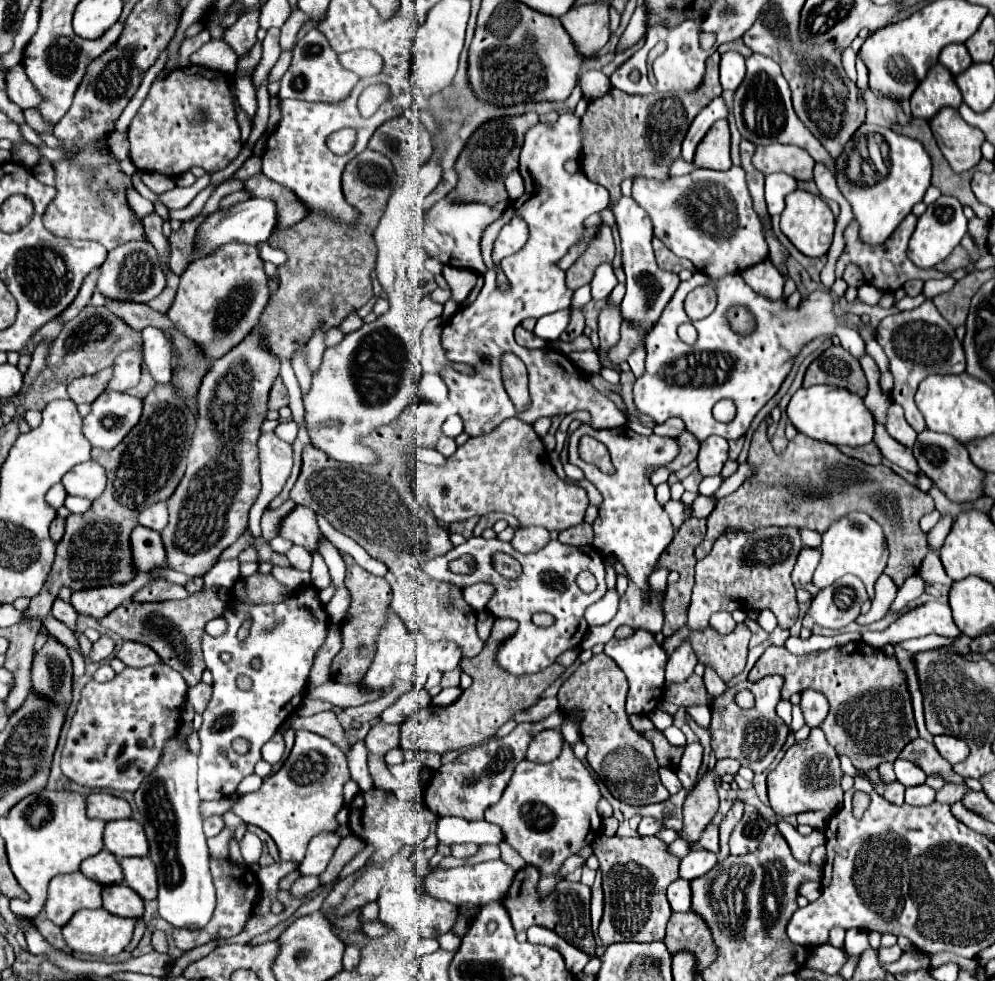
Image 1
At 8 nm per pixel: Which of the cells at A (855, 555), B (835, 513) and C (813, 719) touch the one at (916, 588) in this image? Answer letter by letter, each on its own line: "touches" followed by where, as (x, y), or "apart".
A: apart
B: touches (906, 577)
C: apart

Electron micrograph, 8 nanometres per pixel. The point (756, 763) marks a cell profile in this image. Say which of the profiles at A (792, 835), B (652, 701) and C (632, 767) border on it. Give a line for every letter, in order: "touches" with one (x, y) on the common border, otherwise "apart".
A: apart
B: apart
C: apart

